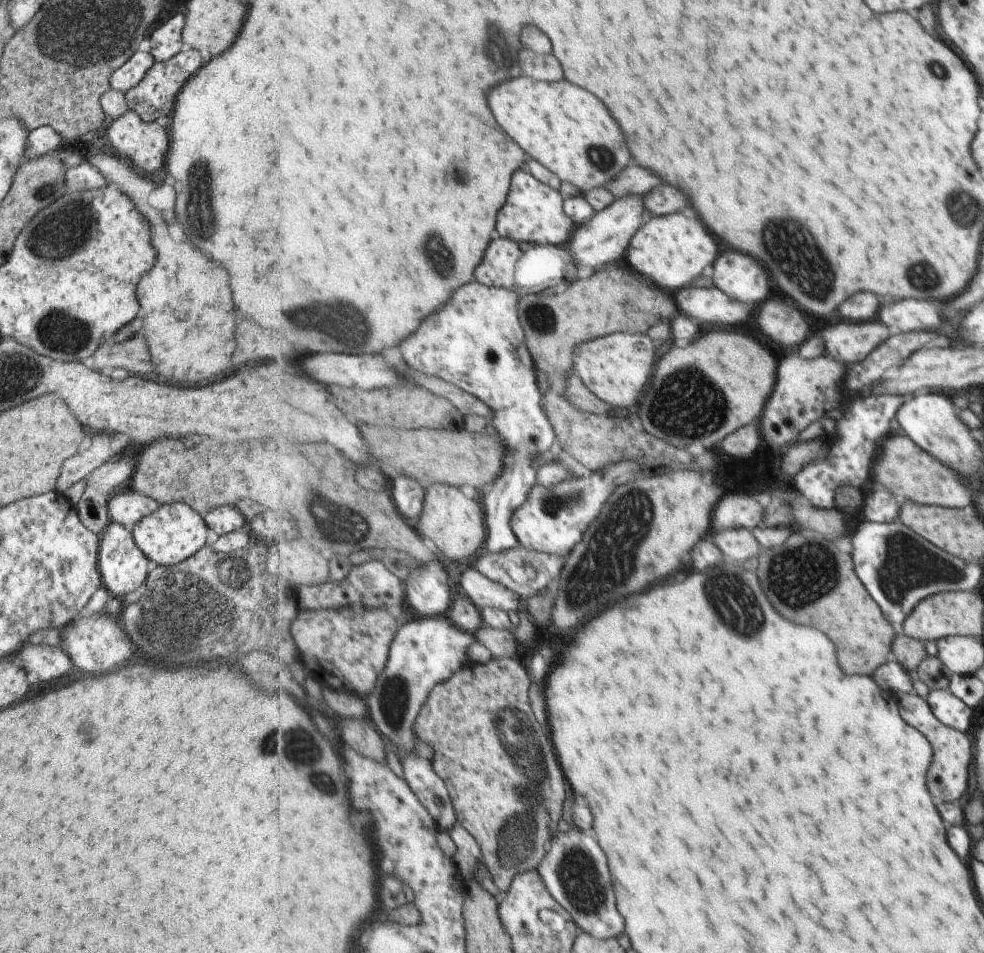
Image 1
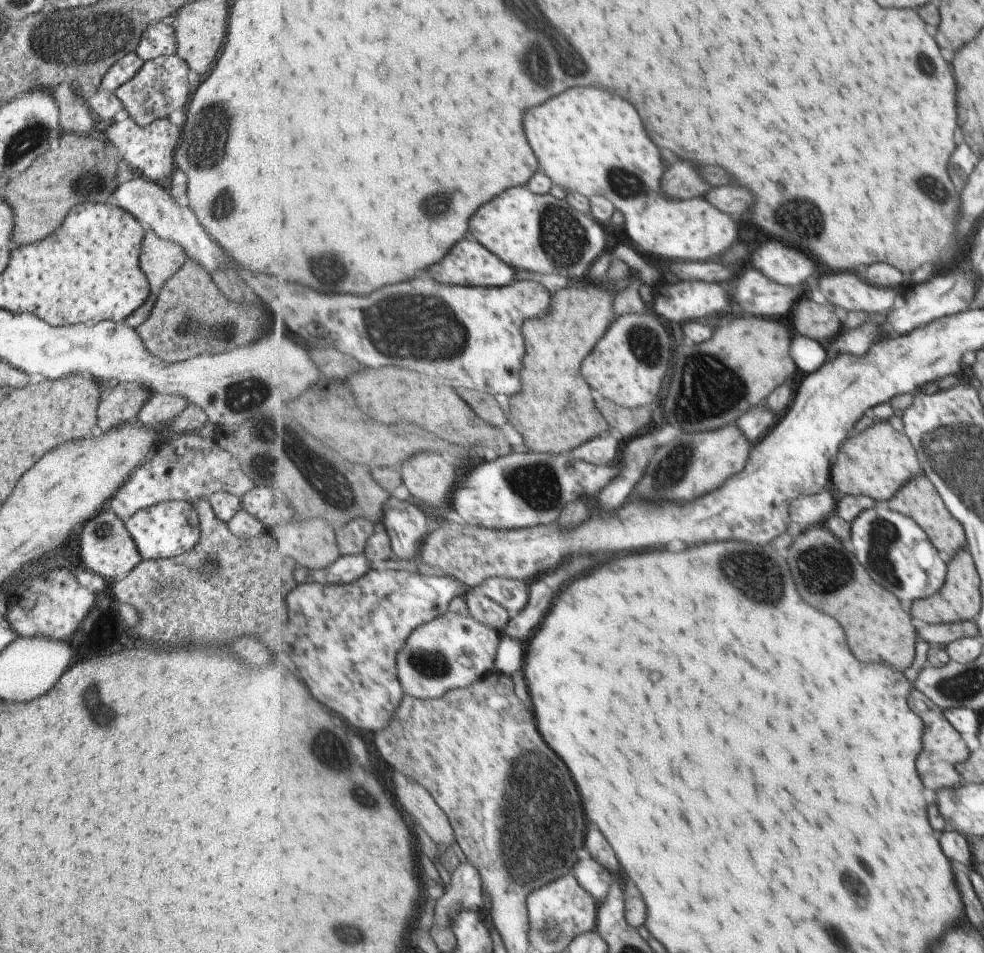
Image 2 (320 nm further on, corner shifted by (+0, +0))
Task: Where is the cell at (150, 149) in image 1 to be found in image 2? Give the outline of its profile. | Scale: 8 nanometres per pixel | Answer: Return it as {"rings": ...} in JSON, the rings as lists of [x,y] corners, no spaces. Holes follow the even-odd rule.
{"rings":[[[131,117],[121,121],[114,121],[103,134],[119,153],[121,159],[128,162],[138,176],[159,182],[165,176],[171,175],[174,168],[172,154],[179,141],[181,130],[168,117],[158,118],[151,124],[140,127]]]}

